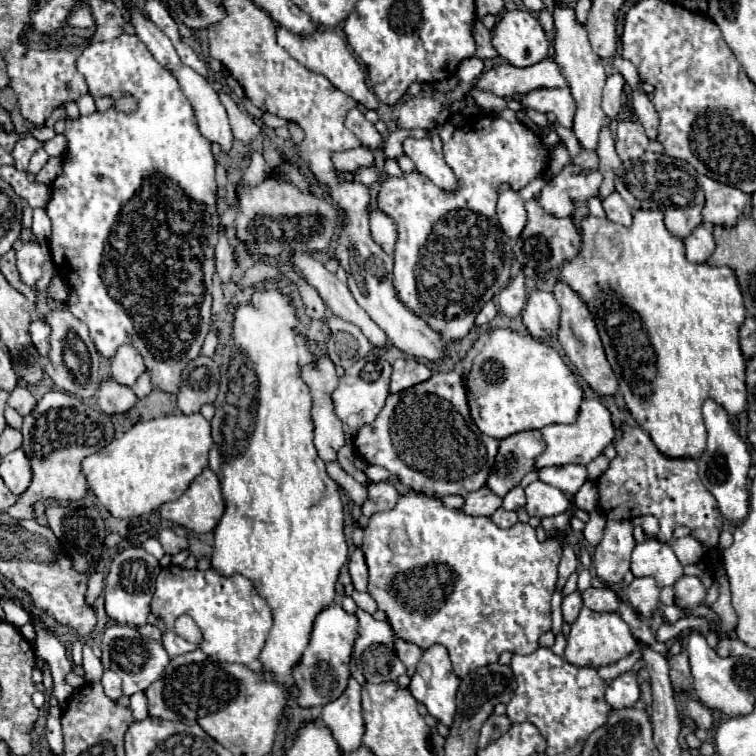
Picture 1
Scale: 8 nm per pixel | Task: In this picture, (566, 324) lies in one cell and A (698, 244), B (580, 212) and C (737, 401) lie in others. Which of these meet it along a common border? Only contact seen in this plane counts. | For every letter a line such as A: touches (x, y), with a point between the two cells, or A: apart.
A: apart
B: apart
C: touches (597, 330)

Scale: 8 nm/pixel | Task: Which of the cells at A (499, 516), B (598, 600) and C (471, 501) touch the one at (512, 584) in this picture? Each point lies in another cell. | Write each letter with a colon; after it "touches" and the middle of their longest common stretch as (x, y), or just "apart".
A: touches (502, 527)
B: apart
C: touches (472, 515)

